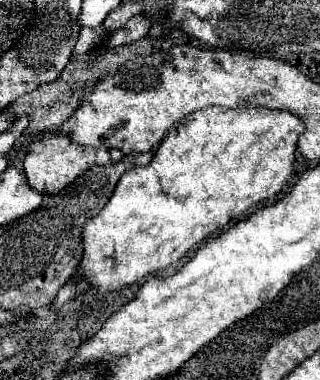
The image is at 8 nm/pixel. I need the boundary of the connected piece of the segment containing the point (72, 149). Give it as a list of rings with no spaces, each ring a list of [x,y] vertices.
[[[48,132],[38,136],[30,146],[24,160],[24,174],[32,188],[40,194],[58,194],[70,182],[74,182],[82,172],[90,166],[110,166],[110,152],[108,148],[92,148],[92,146],[78,146],[72,144],[70,138],[62,132]]]

